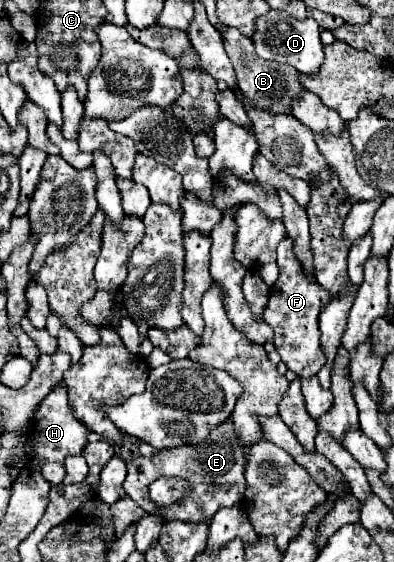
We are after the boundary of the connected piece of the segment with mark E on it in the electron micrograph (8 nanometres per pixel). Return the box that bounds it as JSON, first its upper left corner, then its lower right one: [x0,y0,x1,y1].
[124,418,246,522]

